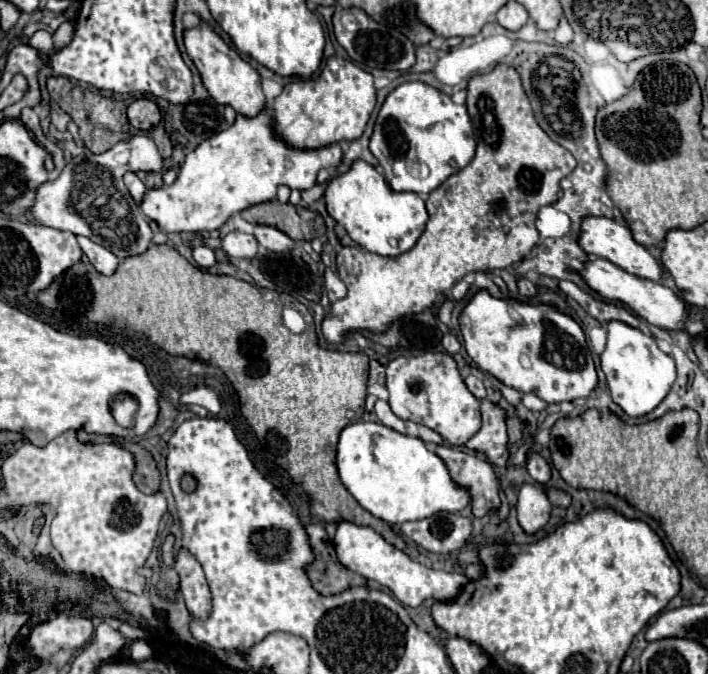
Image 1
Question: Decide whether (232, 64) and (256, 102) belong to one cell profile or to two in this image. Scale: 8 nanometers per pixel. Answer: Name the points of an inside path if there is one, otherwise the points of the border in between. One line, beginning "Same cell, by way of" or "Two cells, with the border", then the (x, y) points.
Same cell, by way of (250, 81)

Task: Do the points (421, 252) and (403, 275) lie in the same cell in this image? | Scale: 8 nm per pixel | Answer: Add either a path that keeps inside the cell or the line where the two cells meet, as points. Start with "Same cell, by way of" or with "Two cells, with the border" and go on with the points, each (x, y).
Same cell, by way of (411, 264)

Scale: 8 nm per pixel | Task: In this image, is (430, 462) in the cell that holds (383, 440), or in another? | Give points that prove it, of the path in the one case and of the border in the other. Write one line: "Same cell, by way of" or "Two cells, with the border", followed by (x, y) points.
Same cell, by way of (423, 463)

